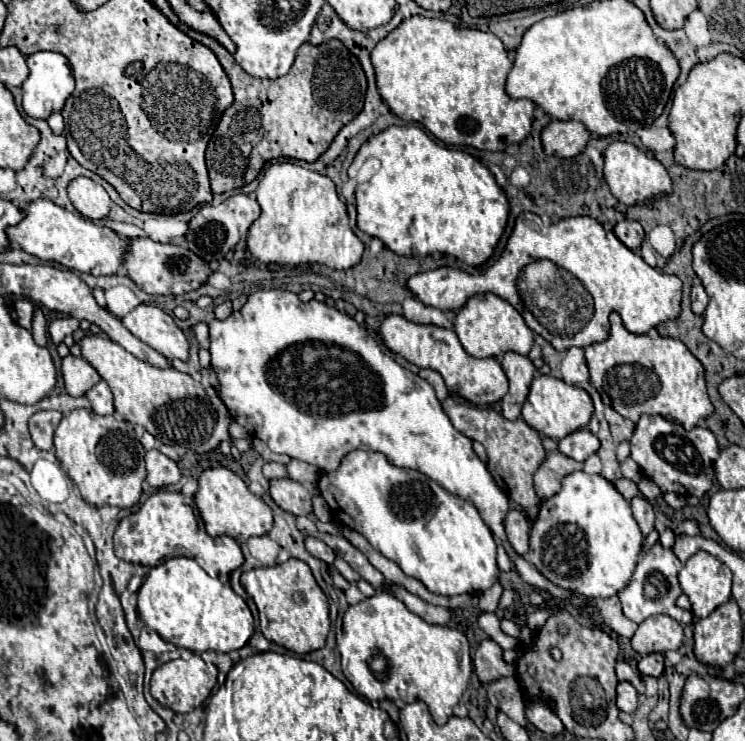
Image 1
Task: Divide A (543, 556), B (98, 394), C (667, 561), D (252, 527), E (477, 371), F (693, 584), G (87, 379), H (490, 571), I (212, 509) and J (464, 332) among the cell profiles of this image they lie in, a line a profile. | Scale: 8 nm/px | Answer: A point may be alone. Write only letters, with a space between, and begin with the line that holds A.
A
B
C
D I
E
F
G
H
J

